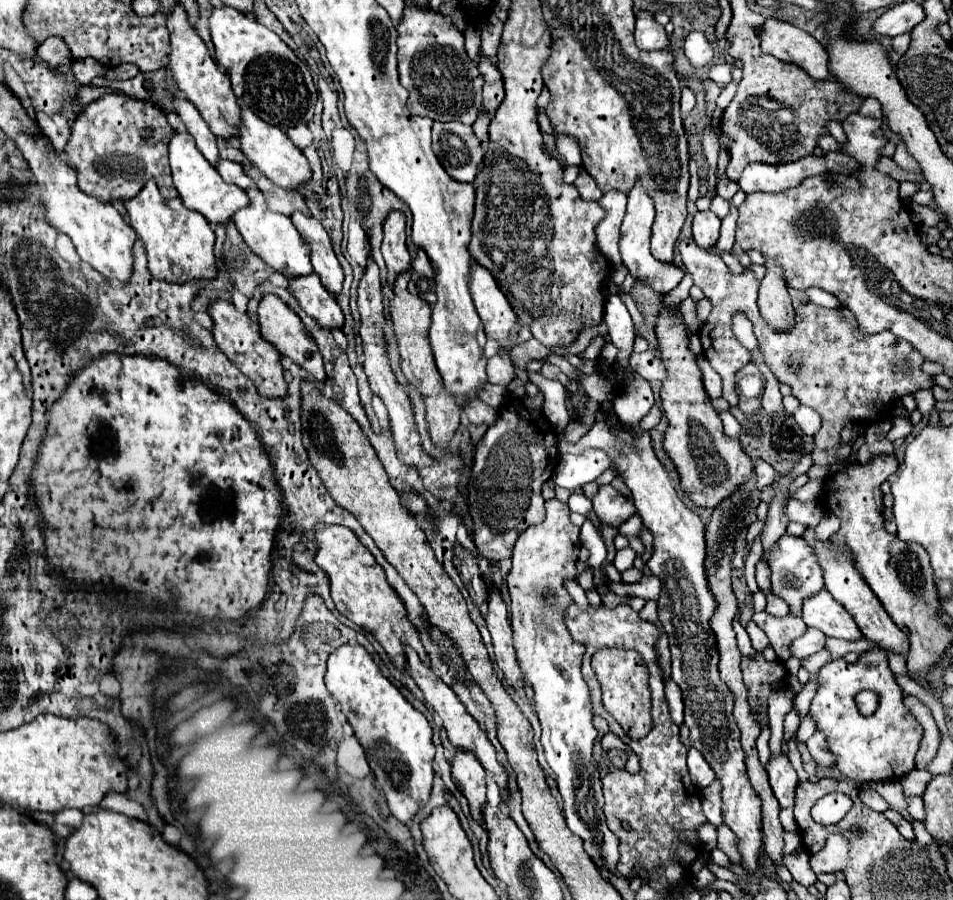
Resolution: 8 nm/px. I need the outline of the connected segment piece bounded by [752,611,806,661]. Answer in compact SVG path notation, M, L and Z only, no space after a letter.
M762 611L762 613L754 613L752 621L768 635L778 659L784 659L784 661L790 657L790 649L788 649L790 643L806 631L802 617L792 617L792 615L778 619Z

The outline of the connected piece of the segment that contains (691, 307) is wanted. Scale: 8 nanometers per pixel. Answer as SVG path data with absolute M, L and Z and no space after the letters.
M688 297L686 301L682 301L682 303L678 305L676 313L684 319L684 323L686 323L688 329L690 329L690 333L692 333L692 335L698 335L698 329L700 329L700 325L702 325L702 321L696 317L696 301L694 301L692 297Z

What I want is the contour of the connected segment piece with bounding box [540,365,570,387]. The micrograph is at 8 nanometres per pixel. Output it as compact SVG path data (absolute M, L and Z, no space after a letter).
M544 365L540 373L542 373L544 377L548 377L548 379L556 379L556 381L560 381L564 387L570 387L570 379L568 379L556 365Z

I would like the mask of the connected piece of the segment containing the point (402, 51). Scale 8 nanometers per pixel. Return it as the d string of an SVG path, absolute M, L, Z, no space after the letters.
M406 3L402 19L396 23L398 31L398 75L400 83L410 91L410 111L412 115L430 117L434 121L460 121L464 125L472 125L482 107L482 85L484 79L476 69L476 61L472 61L464 49L464 35L454 27L452 19L432 11L430 7L422 9L418 5Z

